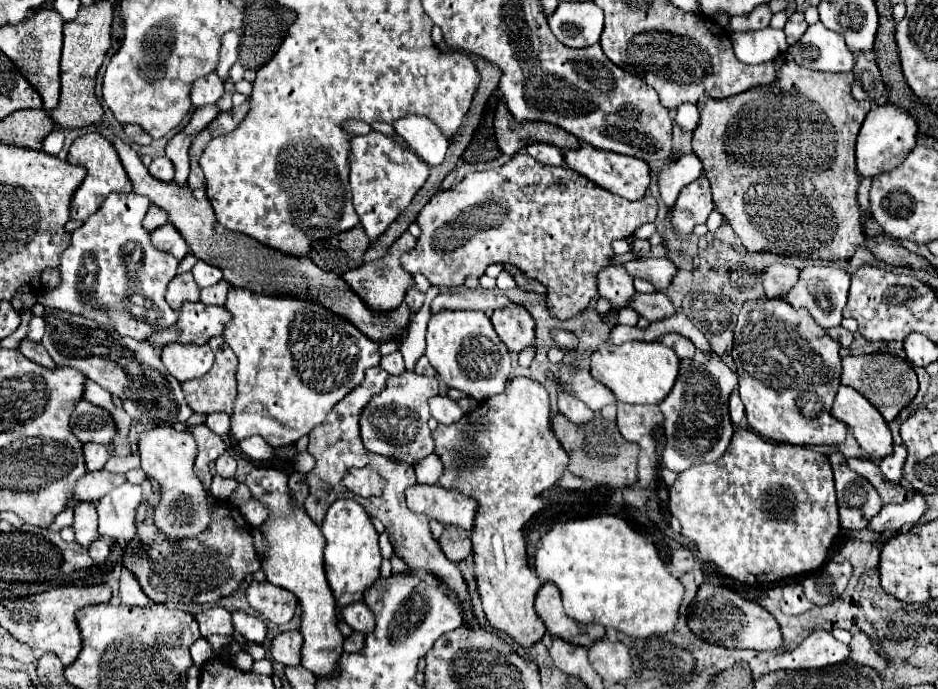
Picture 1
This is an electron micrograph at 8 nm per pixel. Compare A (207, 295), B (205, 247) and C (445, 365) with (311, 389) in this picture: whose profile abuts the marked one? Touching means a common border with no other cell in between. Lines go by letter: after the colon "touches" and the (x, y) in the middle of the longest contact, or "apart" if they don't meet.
A: touches (226, 295)
B: touches (314, 304)
C: apart

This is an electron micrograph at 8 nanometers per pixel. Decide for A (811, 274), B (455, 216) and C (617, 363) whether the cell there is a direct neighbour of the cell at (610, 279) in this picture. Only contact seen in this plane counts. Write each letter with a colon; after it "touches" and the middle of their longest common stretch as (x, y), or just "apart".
A: apart
B: touches (597, 277)
C: apart

